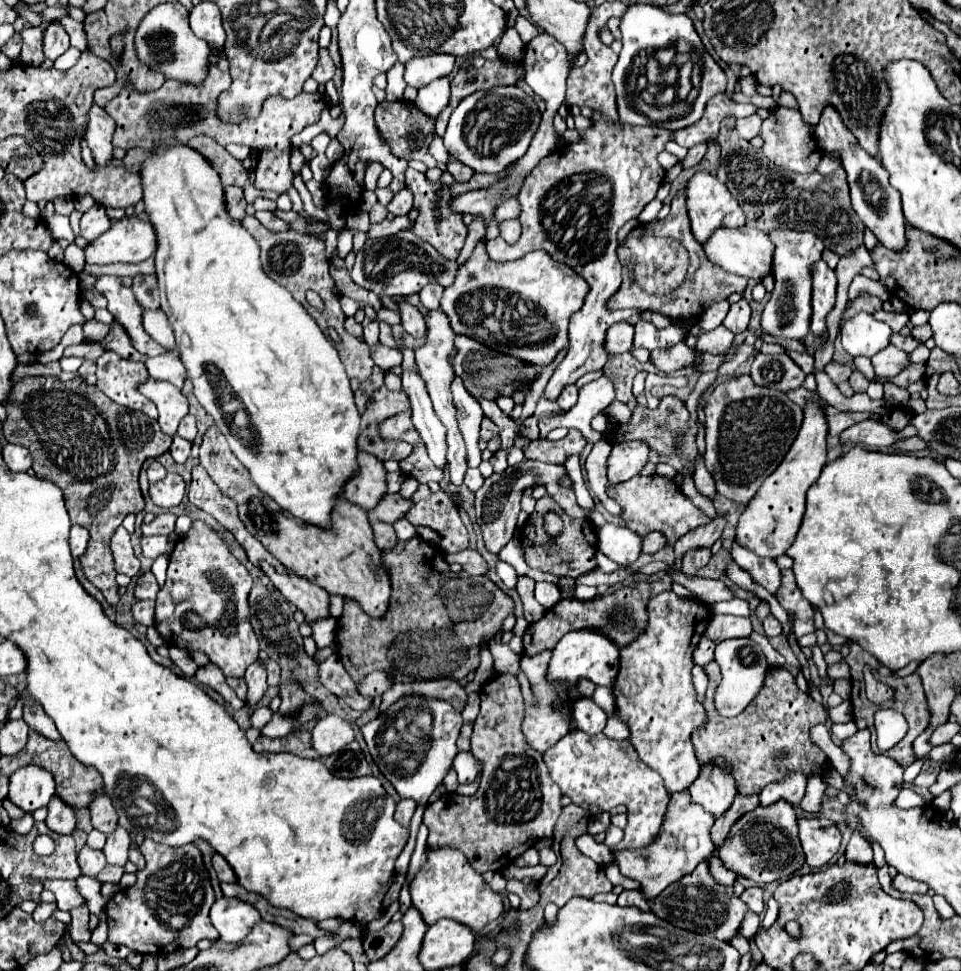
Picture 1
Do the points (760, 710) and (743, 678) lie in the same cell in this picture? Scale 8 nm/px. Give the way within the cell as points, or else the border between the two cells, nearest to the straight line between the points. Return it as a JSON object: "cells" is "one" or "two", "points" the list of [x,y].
{"cells":"two","points":[[733,717],[740,715],[759,696],[759,693],[764,689],[770,670]]}

